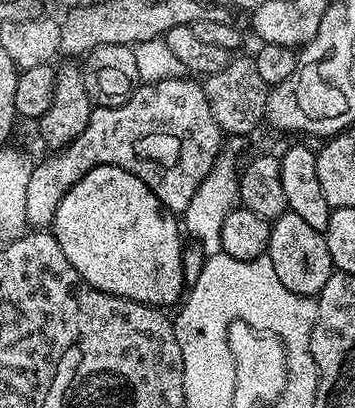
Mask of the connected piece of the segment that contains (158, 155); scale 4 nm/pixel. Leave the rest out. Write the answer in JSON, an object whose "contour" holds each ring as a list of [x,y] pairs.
{"contour":[[[190,76],[147,82],[139,85],[137,92],[124,104],[119,106],[94,106],[90,111],[88,128],[57,152],[51,153],[35,165],[32,177],[28,179],[28,204],[26,205],[26,221],[34,228],[53,227],[56,208],[60,208],[60,200],[77,184],[85,174],[92,172],[97,166],[119,166],[132,176],[136,176],[157,196],[169,213],[178,216],[192,204],[192,196],[196,196],[196,188],[208,176],[214,167],[214,161],[223,153],[224,133],[212,116],[208,96],[201,81]]]}

